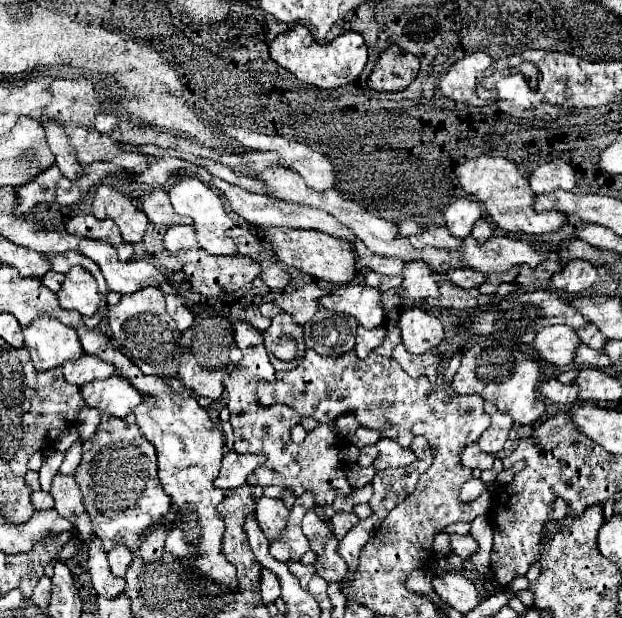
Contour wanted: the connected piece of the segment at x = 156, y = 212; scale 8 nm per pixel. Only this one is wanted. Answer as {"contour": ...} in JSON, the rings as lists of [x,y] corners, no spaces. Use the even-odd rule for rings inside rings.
{"contour":[[[151,192],[145,198],[141,198],[141,206],[149,218],[149,222],[159,226],[173,226],[173,224],[191,224],[187,216],[179,216],[169,202],[167,192]]]}

